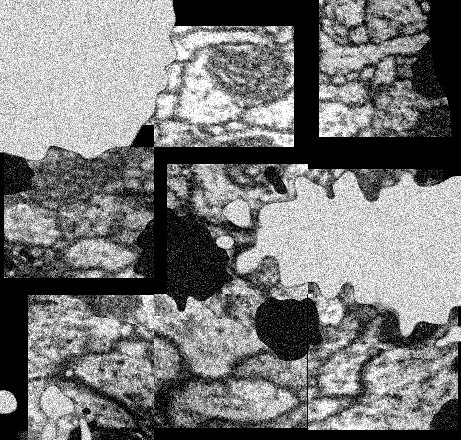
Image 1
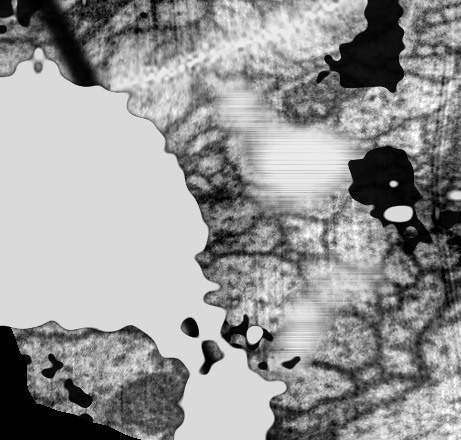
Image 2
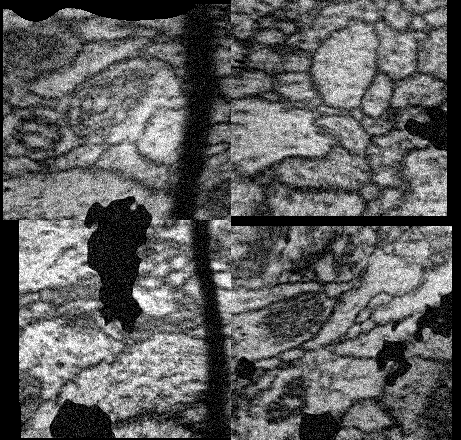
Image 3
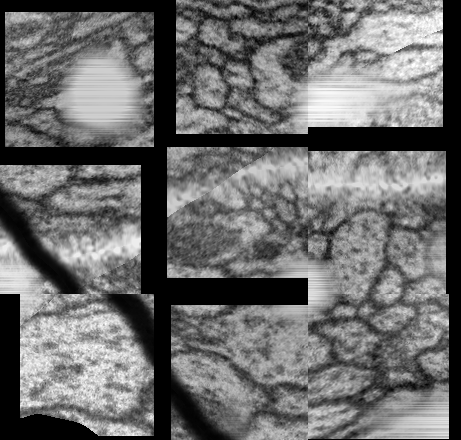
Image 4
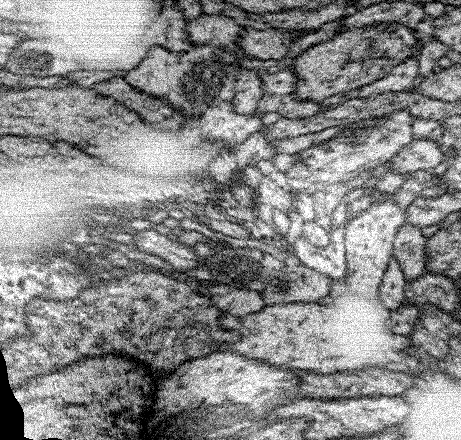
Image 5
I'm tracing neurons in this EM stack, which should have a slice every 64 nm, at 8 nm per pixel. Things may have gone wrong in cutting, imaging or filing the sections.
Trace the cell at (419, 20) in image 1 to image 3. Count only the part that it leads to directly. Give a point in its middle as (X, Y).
(422, 252)

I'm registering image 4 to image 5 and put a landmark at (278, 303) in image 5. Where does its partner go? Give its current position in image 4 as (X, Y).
(260, 273)

